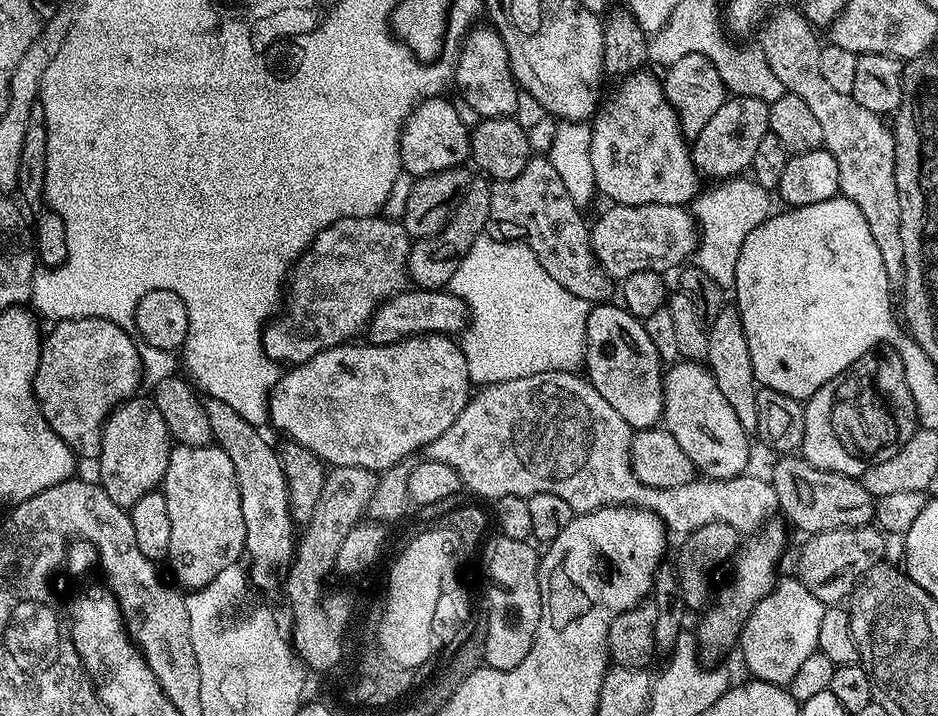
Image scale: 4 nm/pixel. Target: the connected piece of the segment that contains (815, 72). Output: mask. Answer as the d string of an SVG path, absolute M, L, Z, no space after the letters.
M799 7L775 9L763 21L759 32L758 49L782 82L785 92L792 92L802 98L802 102L810 106L814 118L818 118L818 126L822 126L823 147L834 154L834 162L838 162L839 195L854 202L854 206L862 210L862 218L866 218L870 234L874 234L874 243L882 253L889 280L903 281L904 255L896 185L896 137L893 129L889 125L887 128L885 121L876 113L866 110L866 106L858 106L853 96L838 94L838 90L833 90L824 81L818 66L821 41L816 41L817 33Z

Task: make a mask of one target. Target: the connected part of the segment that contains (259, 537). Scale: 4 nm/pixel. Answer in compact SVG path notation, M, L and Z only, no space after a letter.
M204 400L204 409L210 418L210 430L215 447L226 450L230 462L234 462L234 474L238 482L238 494L242 502L242 522L246 522L244 550L252 559L250 584L260 592L272 592L281 587L282 573L291 565L298 548L298 532L295 532L292 507L288 501L288 480L280 464L277 449L268 445L257 425L246 422L238 410L226 406L220 400Z

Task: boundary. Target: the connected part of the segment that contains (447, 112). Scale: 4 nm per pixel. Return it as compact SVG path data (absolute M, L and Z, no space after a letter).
M451 99L424 100L413 108L400 133L400 163L413 178L429 176L447 168L458 168L471 157L470 129L462 124Z

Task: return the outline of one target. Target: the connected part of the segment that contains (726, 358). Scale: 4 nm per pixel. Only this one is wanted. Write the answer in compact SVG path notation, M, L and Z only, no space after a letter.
M725 307L723 312L718 313L707 325L708 330L708 355L706 367L712 371L714 382L718 382L718 390L722 390L726 402L734 410L738 422L749 434L755 433L758 426L758 398L756 397L756 375L750 358L750 346L746 338L744 324L740 320L740 313L735 307Z

